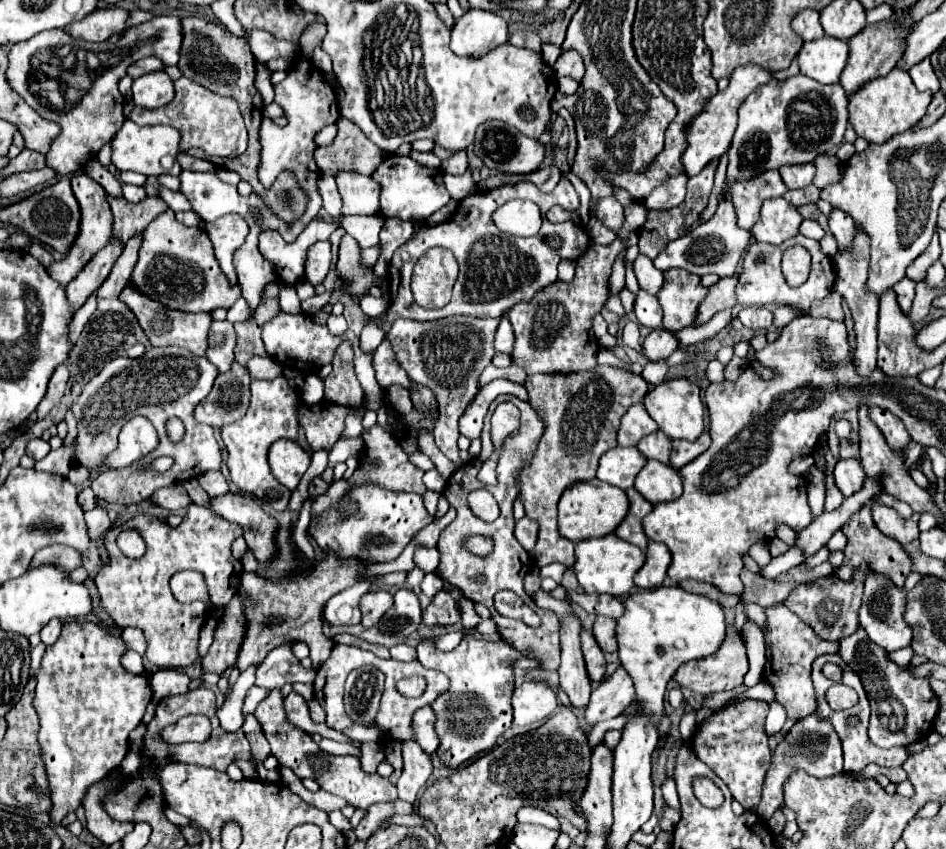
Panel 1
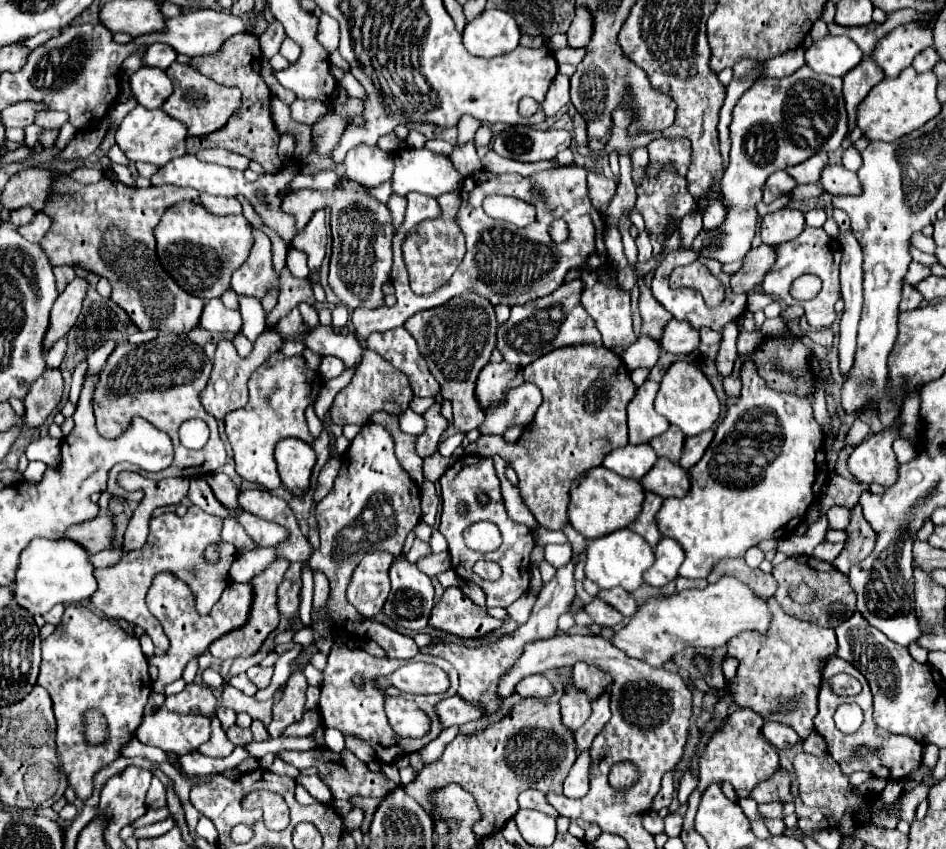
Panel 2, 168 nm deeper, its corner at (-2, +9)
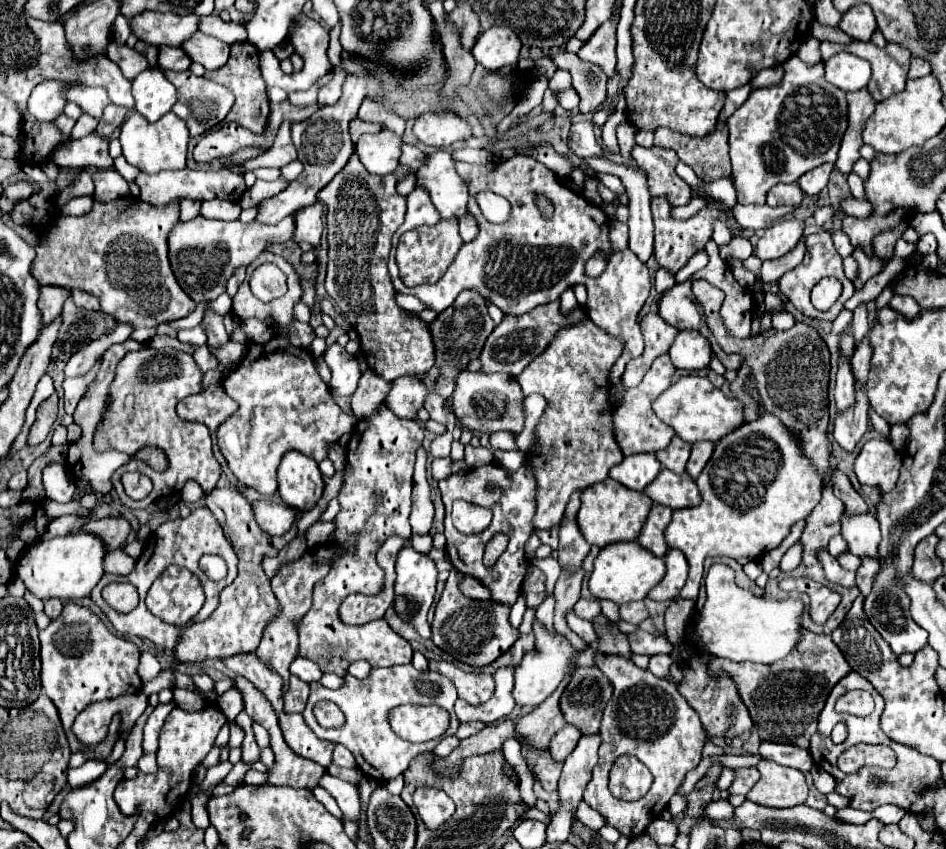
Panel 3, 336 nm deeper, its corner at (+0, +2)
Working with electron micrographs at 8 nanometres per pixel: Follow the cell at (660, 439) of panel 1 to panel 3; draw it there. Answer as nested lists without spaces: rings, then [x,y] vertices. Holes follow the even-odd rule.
[[[674,436],[674,440],[670,442],[668,448],[664,448],[662,452],[656,452],[656,458],[660,460],[660,464],[672,472],[684,472],[686,462],[690,458],[690,444],[686,444],[684,440],[680,440],[678,436]]]

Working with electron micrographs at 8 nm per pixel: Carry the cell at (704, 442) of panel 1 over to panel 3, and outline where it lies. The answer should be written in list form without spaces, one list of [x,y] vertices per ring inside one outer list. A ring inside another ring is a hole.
[[[696,442],[692,446],[692,454],[690,454],[690,464],[686,464],[686,472],[692,476],[692,478],[698,478],[702,468],[706,466],[706,462],[710,460],[714,452],[714,444],[712,442]]]

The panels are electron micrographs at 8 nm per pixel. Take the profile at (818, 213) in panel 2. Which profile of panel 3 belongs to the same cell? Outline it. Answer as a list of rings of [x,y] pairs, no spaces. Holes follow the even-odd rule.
[[[832,204],[816,208],[816,212],[814,212],[814,220],[816,220],[816,224],[818,224],[818,226],[822,226],[826,220],[830,220],[830,218],[834,216],[834,212],[836,212],[836,208],[834,208]]]

